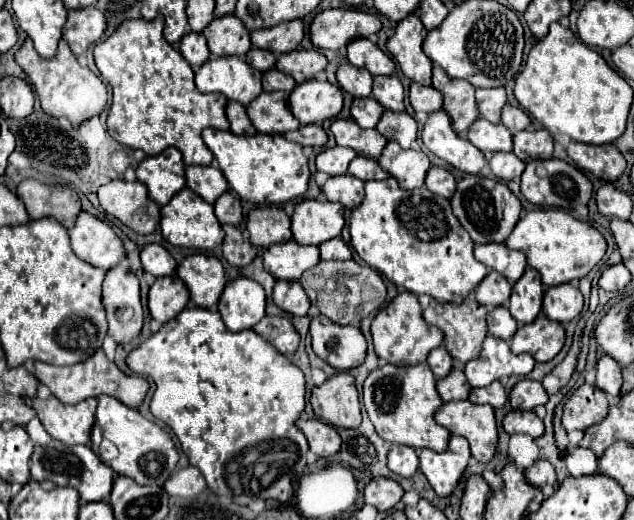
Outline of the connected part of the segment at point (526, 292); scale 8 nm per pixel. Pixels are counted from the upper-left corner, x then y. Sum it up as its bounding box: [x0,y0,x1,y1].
[511,269,543,325]

